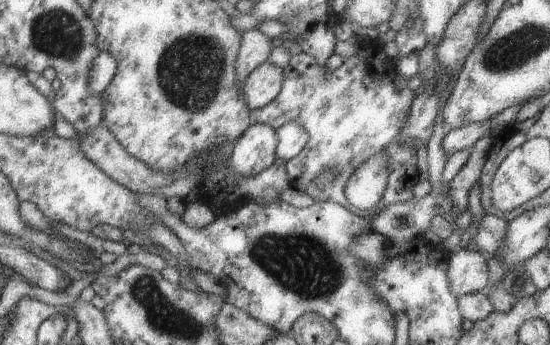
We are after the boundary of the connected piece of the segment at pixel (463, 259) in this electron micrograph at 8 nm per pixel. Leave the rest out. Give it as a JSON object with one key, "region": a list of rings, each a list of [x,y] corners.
{"region":[[[463,248],[449,255],[446,268],[449,290],[456,296],[483,291],[489,284],[485,258]]]}

